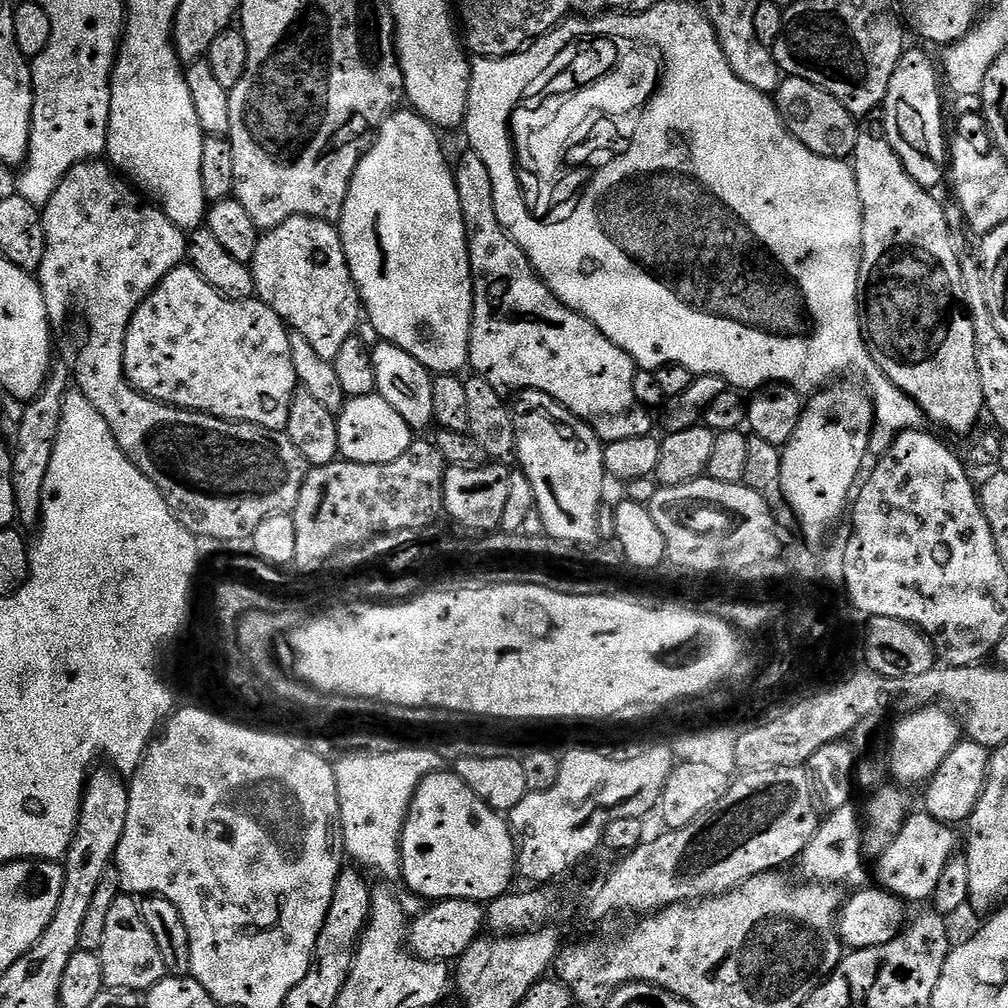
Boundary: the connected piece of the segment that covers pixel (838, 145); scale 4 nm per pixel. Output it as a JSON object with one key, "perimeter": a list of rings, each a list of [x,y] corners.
{"perimeter":[[[784,76],[780,81],[779,88],[774,93],[774,99],[784,124],[794,134],[794,138],[798,138],[798,142],[802,142],[802,146],[806,146],[814,154],[826,158],[843,160],[851,157],[852,151],[856,149],[860,133],[858,120],[857,117],[850,114],[850,110],[846,110],[846,106],[842,106],[842,102],[838,102],[838,98],[834,98],[834,94],[822,90],[822,86],[814,86],[814,82],[806,82],[806,78]]]}

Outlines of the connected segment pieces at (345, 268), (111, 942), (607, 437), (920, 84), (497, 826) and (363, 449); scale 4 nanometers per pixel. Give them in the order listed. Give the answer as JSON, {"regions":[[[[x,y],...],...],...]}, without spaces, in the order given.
{"regions":[[[[295,216],[261,235],[252,259],[256,296],[284,319],[292,332],[302,334],[323,360],[335,361],[338,350],[362,324],[360,291],[352,281],[340,229],[333,221]]],[[[121,894],[114,906],[110,906],[106,917],[106,934],[98,955],[102,962],[105,989],[117,988],[147,994],[166,975],[158,941],[154,939],[150,926],[146,926],[146,918],[142,918],[140,900],[132,894]]],[[[464,150],[464,153],[460,156],[460,161],[455,161],[454,175],[458,186],[458,206],[462,206],[462,222],[466,226],[468,253],[470,254],[470,266],[472,267],[472,279],[474,281],[472,329],[470,330],[470,346],[468,347],[468,362],[471,371],[477,376],[486,378],[486,382],[490,382],[490,386],[494,386],[502,394],[515,394],[526,388],[533,388],[535,392],[546,393],[550,398],[557,400],[566,410],[573,412],[579,420],[587,422],[602,442],[613,444],[614,442],[622,442],[626,438],[642,438],[643,436],[653,435],[653,413],[640,404],[638,398],[634,398],[634,378],[638,371],[635,362],[630,358],[630,354],[626,354],[626,350],[614,346],[614,342],[610,342],[610,338],[606,338],[606,334],[602,334],[597,330],[585,316],[581,316],[579,312],[568,308],[540,279],[536,269],[529,262],[526,253],[513,242],[498,222],[498,210],[494,210],[494,182],[490,182],[490,170],[486,170],[486,162],[482,162],[482,158],[478,158],[476,152]]],[[[909,47],[894,69],[894,78],[890,78],[890,90],[886,90],[882,105],[884,134],[890,146],[894,146],[898,158],[902,158],[906,174],[910,174],[918,186],[929,190],[936,190],[943,180],[945,183],[950,168],[950,140],[947,135],[944,137],[940,86],[942,90],[937,65],[936,68],[932,65],[931,58],[922,49]]],[[[441,770],[431,772],[429,776],[418,786],[418,790],[412,799],[412,805],[408,811],[408,817],[404,823],[404,829],[400,835],[400,871],[402,873],[403,883],[408,883],[408,888],[412,892],[417,892],[420,896],[425,896],[428,902],[438,900],[475,900],[477,902],[491,902],[498,897],[505,895],[513,887],[512,879],[517,879],[518,869],[516,866],[516,853],[518,845],[515,835],[505,817],[501,813],[495,812],[486,802],[482,802],[482,798],[478,798],[478,794],[474,794],[474,790],[470,790],[470,786],[466,786],[466,782],[462,782],[462,778],[458,778],[455,771]]],[[[379,394],[370,396],[353,396],[345,399],[343,408],[336,416],[336,437],[340,447],[340,456],[350,462],[359,464],[381,464],[382,462],[394,462],[412,444],[414,430],[386,402]]]]}

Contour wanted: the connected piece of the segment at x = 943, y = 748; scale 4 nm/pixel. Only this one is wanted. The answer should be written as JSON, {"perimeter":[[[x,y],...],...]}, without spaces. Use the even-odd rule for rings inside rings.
{"perimeter":[[[925,706],[909,711],[892,730],[892,749],[888,752],[888,768],[897,785],[920,784],[932,776],[946,762],[946,754],[954,750],[962,739],[962,725],[955,715],[944,706]]]}

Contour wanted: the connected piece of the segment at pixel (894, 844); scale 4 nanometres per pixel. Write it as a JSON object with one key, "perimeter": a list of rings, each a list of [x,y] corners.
{"perimeter":[[[923,810],[913,811],[909,815],[908,819],[904,821],[904,824],[900,828],[900,832],[897,836],[890,841],[880,853],[876,864],[876,880],[875,883],[886,889],[888,892],[892,892],[895,896],[903,898],[905,901],[911,902],[911,900],[924,900],[927,898],[935,897],[936,887],[938,882],[942,878],[942,870],[946,870],[946,864],[948,860],[951,860],[953,856],[957,855],[959,846],[961,847],[962,840],[956,837],[957,829],[951,824],[943,824],[938,818],[934,818],[928,812]]]}

